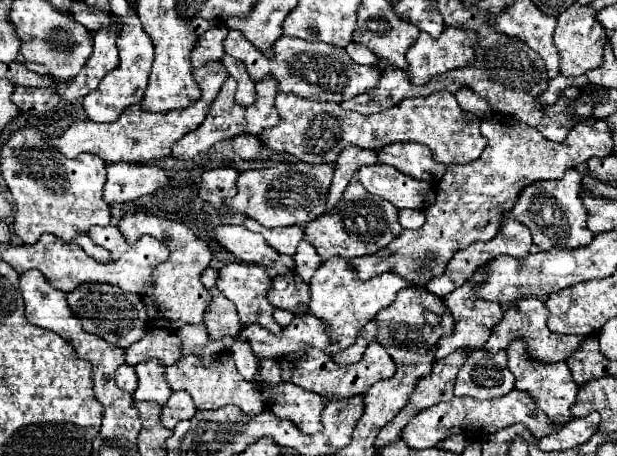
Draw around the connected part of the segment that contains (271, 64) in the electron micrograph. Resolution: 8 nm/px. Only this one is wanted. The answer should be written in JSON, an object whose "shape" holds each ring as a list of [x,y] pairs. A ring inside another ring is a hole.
{"shape":[[[229,29],[225,37],[225,53],[243,61],[247,67],[249,77],[259,83],[267,77],[273,77],[277,81],[279,93],[293,93],[303,99],[311,101],[331,101],[331,103],[343,103],[359,93],[365,93],[367,89],[375,87],[381,71],[375,67],[365,67],[355,63],[345,49],[339,49],[335,45],[327,43],[309,43],[295,37],[279,37],[273,47],[273,57],[267,57],[263,51],[259,51],[241,31]]]}

